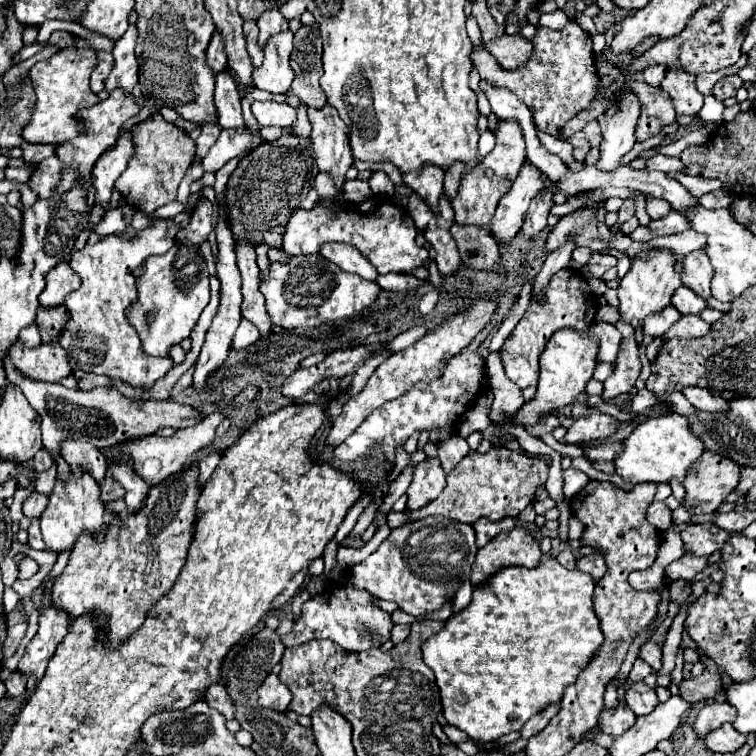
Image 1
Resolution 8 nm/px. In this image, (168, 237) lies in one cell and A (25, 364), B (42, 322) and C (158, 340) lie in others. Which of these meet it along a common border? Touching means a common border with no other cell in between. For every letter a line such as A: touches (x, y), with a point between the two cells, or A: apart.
A: touches (66, 354)
B: touches (67, 319)
C: touches (135, 328)

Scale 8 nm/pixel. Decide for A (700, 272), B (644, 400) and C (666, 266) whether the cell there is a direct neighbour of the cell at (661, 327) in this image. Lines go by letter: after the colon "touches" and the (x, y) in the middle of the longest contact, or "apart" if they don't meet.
A: apart
B: apart
C: touches (655, 312)

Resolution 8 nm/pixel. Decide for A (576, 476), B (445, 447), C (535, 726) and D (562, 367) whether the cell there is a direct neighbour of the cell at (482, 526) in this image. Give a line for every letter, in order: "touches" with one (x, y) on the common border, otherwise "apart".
A: apart
B: apart
C: apart
D: apart

